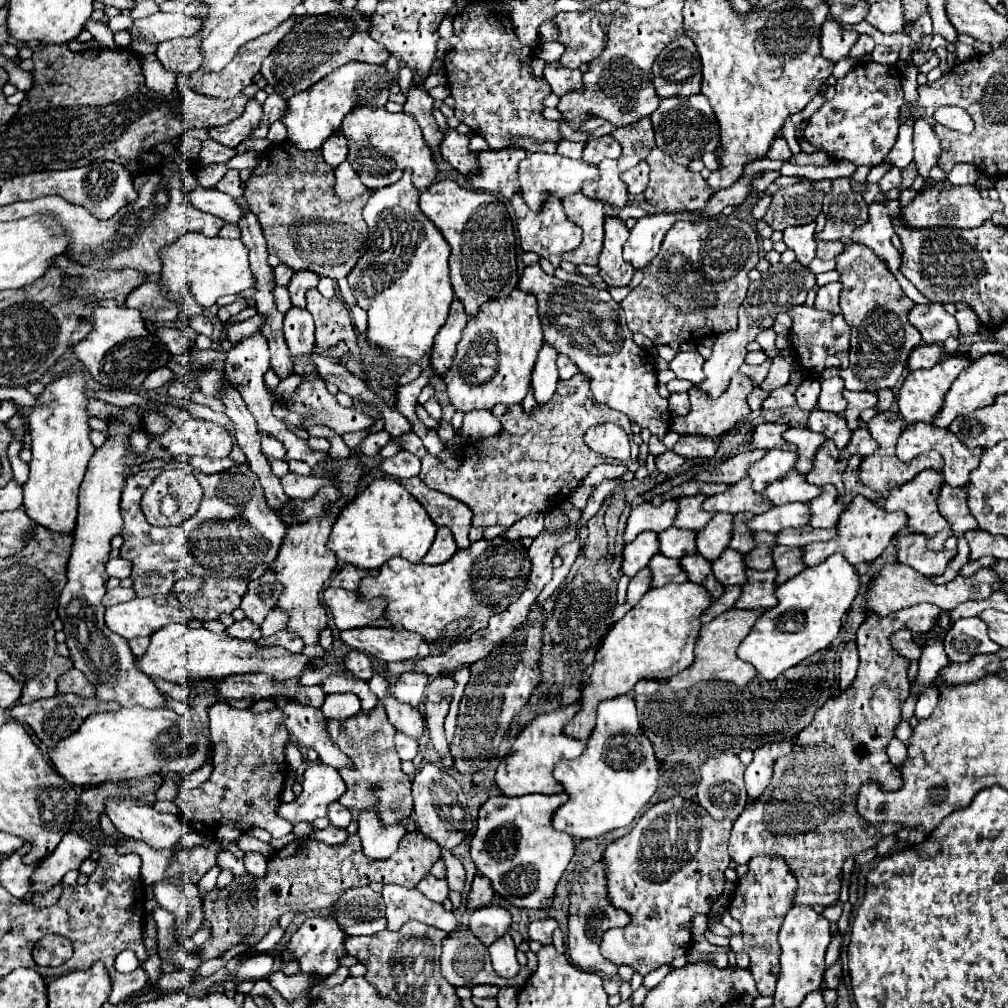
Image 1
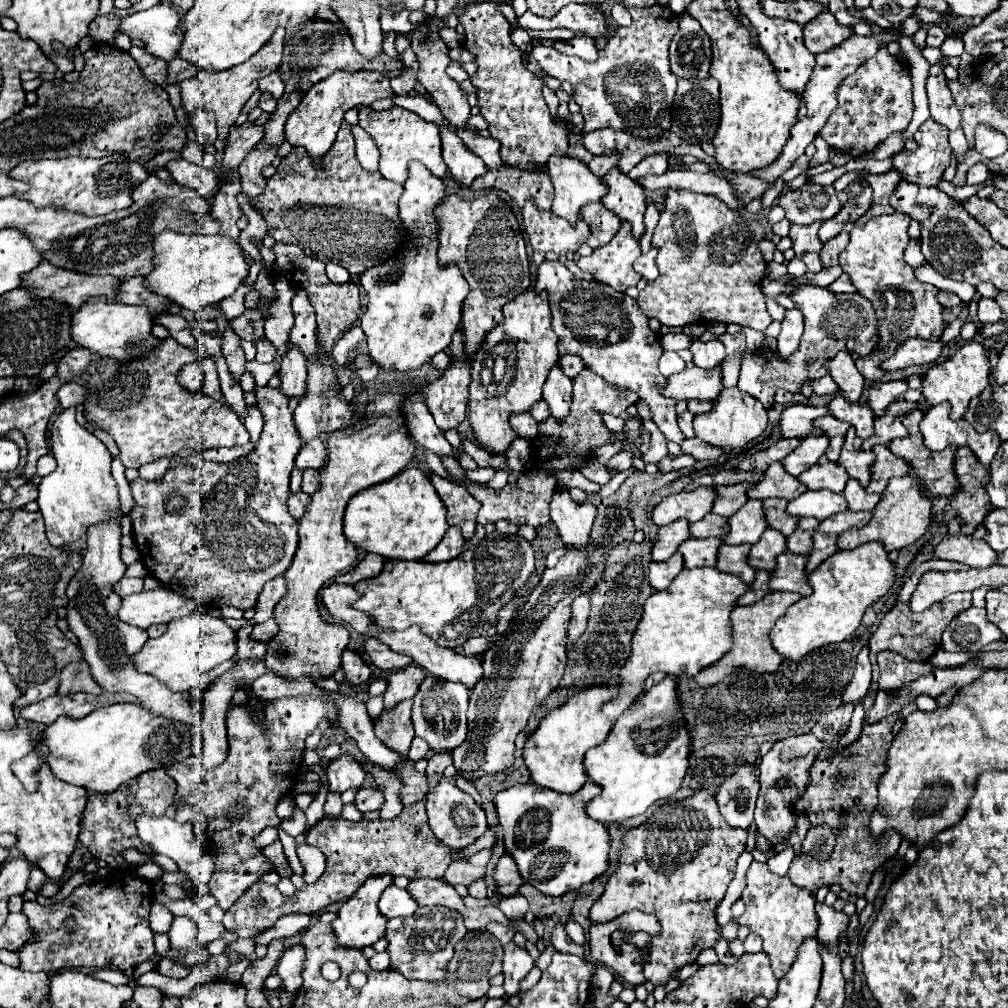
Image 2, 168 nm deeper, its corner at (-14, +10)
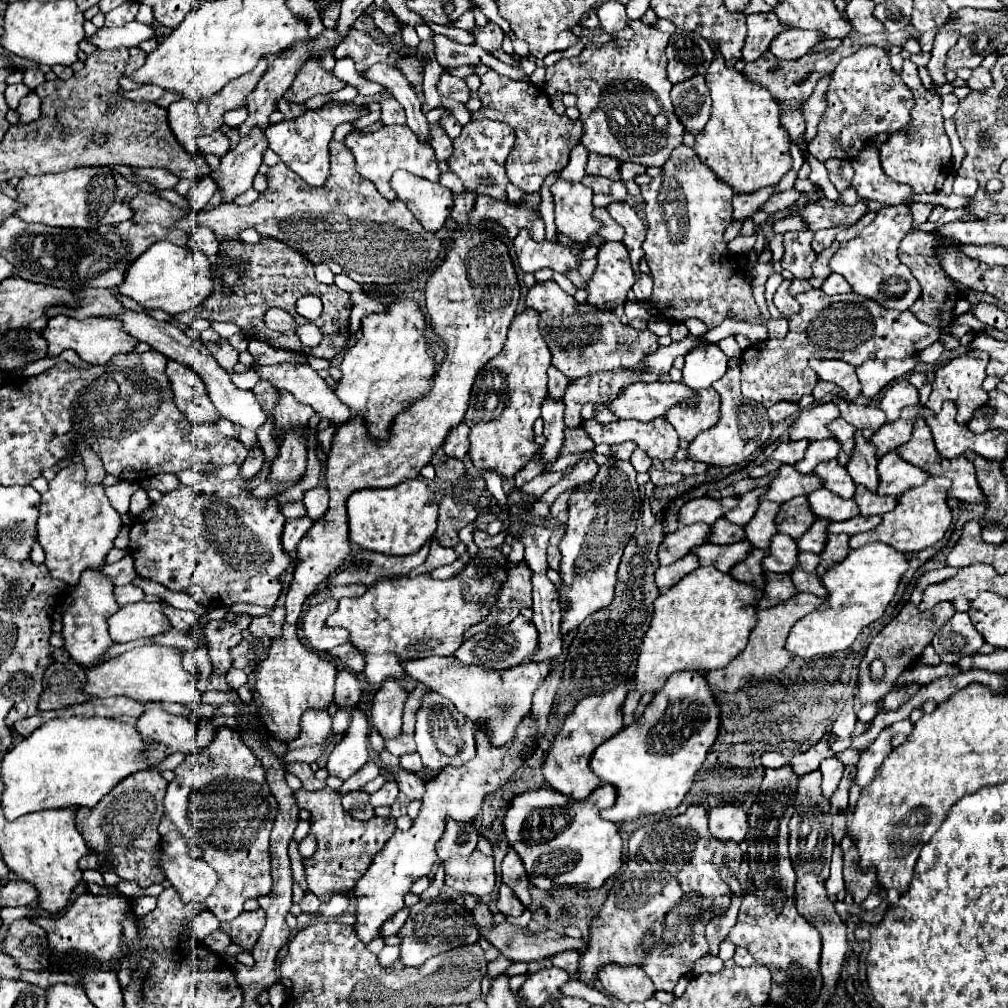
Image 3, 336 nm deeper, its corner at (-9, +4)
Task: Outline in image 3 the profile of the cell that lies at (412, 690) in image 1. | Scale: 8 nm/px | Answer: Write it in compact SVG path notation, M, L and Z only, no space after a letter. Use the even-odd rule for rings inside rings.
M397 678L385 680L377 690L371 708L371 724L383 738L397 738L401 734L401 718L407 694L407 688Z

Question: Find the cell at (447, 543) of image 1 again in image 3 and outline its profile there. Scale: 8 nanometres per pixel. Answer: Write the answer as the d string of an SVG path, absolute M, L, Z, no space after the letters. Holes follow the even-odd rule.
M433 542L431 548L429 548L429 554L427 554L427 560L419 568L411 570L409 576L417 576L417 574L423 574L423 572L433 572L439 566L451 564L455 558L457 558L457 554L455 554L453 548L445 548L445 546L439 546L439 542Z

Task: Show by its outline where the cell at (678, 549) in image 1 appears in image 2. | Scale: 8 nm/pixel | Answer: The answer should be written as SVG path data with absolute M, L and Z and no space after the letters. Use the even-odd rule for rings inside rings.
M708 514L700 522L694 522L692 526L694 538L710 538L710 536L726 536L728 534L728 518L718 514Z

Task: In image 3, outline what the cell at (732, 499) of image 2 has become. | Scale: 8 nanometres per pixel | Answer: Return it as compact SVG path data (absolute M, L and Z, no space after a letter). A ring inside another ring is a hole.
M759 488L759 490L751 490L751 492L739 496L739 506L735 506L735 510L729 510L723 518L727 518L733 524L745 526L753 518L753 514L757 510L757 504L759 504L759 498L765 492L767 492L767 488Z

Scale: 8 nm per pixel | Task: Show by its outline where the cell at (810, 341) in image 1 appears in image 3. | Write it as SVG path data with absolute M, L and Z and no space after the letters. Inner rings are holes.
M809 290L797 294L795 300L801 304L801 312L789 318L789 334L781 342L753 344L741 356L743 398L755 400L765 408L781 400L799 402L803 394L811 394L817 382L817 374L807 364L811 358L845 360L853 366L861 366L871 358L907 358L931 346L941 336L933 326L923 326L909 310L883 310L875 304L873 314L873 302L855 292L827 296L823 290Z

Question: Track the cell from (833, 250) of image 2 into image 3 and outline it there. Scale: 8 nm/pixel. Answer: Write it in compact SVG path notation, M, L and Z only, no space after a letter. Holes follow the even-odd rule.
M835 240L827 250L823 250L817 260L813 262L813 276L811 276L811 284L813 288L821 288L821 284L827 280L827 276L831 274L831 268L829 268L829 258L833 256L833 252L839 248L839 242Z

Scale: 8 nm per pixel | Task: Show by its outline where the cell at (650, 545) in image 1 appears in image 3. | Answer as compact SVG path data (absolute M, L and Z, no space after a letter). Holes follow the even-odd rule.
M697 522L697 524L691 524L691 526L683 526L671 534L665 534L661 546L659 546L659 564L661 566L669 566L673 564L675 560L683 558L685 554L689 554L691 548L699 546L705 542L709 534L709 526L703 524L703 522Z

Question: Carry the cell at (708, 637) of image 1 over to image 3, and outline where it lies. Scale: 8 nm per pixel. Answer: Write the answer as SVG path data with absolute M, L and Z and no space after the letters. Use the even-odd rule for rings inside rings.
M797 594L795 598L789 598L787 602L779 602L779 606L761 610L759 618L757 618L757 626L755 626L755 630L751 630L749 642L747 642L747 648L743 650L743 654L739 654L739 658L735 658L735 662L729 662L723 670L711 670L707 674L707 684L711 686L711 690L715 690L715 692L735 692L741 686L745 686L745 682L751 676L779 674L791 660L791 654L787 650L783 650L785 648L785 638L787 638L791 626L797 620L801 620L805 614L813 612L821 602L823 602L823 598L817 598L813 594Z

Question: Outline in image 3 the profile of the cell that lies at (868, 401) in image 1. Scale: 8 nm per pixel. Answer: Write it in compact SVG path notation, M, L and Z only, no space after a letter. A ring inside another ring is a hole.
M901 380L901 382L893 382L885 390L883 398L879 400L879 408L885 412L887 422L893 422L893 420L899 418L903 406L917 404L917 402L919 402L917 388L909 380Z

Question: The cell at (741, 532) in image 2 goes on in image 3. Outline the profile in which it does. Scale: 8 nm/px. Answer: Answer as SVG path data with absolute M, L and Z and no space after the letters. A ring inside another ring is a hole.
M759 502L759 510L755 512L755 518L751 518L751 522L747 522L745 530L745 540L751 542L753 548L769 548L771 536L777 534L775 528L775 514L779 510L779 504L775 502Z

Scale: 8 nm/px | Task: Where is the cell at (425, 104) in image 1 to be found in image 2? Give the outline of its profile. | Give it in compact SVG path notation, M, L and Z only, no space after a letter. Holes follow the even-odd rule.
M442 128L440 136L442 136L442 158L460 188L468 188L474 182L474 178L484 176L488 168L482 162L482 158L470 152L454 132Z

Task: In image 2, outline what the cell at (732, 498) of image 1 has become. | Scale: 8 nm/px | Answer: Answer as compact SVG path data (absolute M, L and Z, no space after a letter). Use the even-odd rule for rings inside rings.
M782 462L770 464L770 468L764 472L764 478L760 480L760 484L752 486L752 492L748 492L748 498L786 498L786 500L794 500L800 494L804 494L808 488L792 474L788 474L782 466Z

